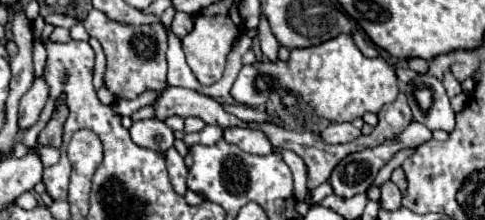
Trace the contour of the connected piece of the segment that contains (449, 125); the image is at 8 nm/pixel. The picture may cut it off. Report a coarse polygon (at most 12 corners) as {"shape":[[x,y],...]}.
{"shape":[[423,75],[433,91],[433,105],[423,113],[415,99],[415,83],[407,85],[413,119],[431,131],[455,129],[455,111],[439,79]]}

